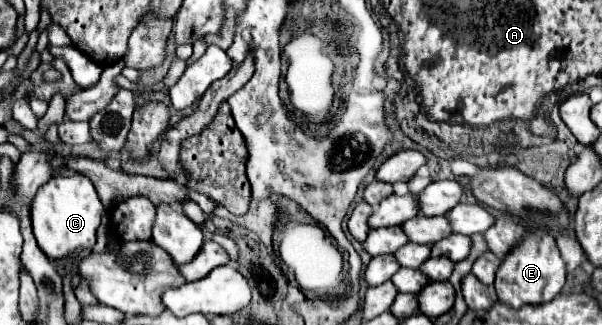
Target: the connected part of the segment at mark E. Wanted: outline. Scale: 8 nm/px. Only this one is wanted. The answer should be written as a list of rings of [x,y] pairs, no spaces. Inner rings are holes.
[[[526,229],[522,239],[508,251],[502,265],[496,271],[496,293],[498,299],[514,309],[522,305],[538,305],[552,301],[564,287],[566,263],[556,247],[554,237],[548,231]]]

